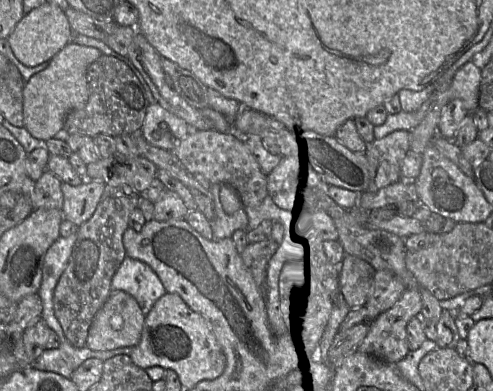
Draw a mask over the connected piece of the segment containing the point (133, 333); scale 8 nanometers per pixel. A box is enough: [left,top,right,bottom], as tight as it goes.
[86,291,145,351]

